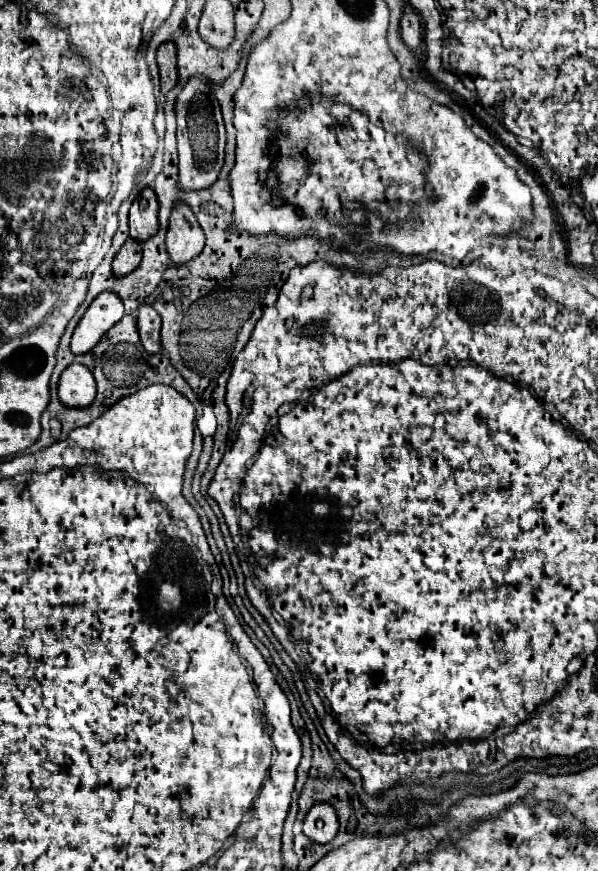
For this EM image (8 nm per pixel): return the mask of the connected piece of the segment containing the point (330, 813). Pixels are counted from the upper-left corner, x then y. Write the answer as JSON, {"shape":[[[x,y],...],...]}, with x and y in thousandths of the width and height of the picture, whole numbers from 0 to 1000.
{"shape":[[[528,923],[508,939],[508,958],[528,969],[552,969],[565,958],[565,939],[552,923]]]}

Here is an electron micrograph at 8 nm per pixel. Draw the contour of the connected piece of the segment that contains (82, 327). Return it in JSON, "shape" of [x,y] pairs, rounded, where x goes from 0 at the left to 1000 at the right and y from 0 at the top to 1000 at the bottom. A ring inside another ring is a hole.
{"shape":[[[171,335],[144,356],[140,365],[127,374],[120,383],[120,404],[124,406],[147,406],[154,404],[167,388],[207,363],[204,344],[187,335]]]}

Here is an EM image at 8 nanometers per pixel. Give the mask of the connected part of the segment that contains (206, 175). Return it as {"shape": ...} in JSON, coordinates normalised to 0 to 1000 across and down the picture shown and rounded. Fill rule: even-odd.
{"shape":[[[324,87],[314,92],[308,103],[294,113],[294,135],[298,135],[298,216],[301,218],[338,218],[351,216],[375,191],[375,168],[378,149],[361,113],[351,108],[348,92],[341,87]]]}

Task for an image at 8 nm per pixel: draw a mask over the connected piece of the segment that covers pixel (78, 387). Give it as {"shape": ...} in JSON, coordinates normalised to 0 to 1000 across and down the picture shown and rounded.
{"shape":[[[117,418],[97,436],[97,457],[114,468],[144,468],[161,457],[161,439],[137,418]]]}

